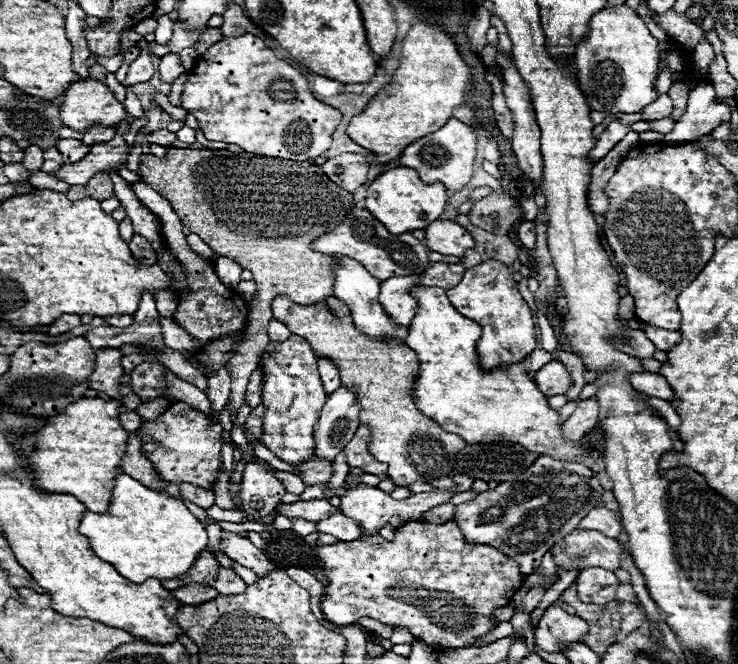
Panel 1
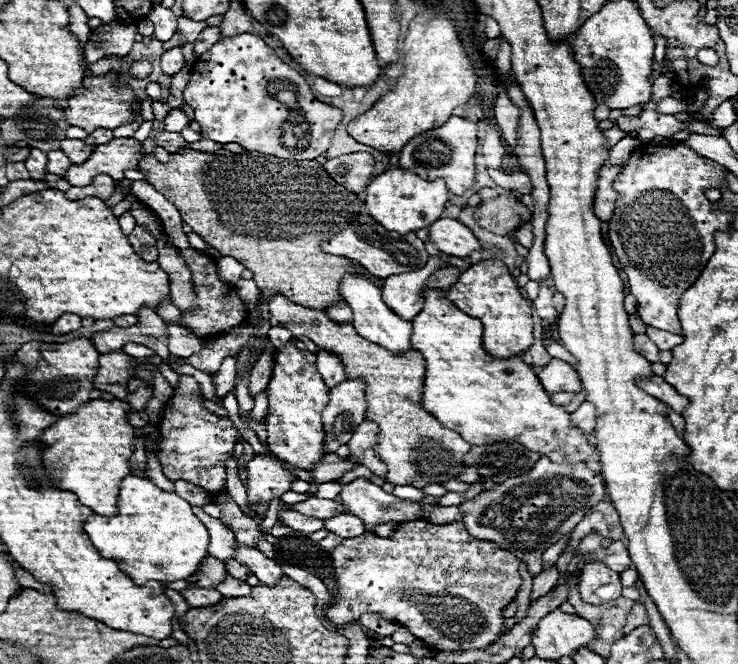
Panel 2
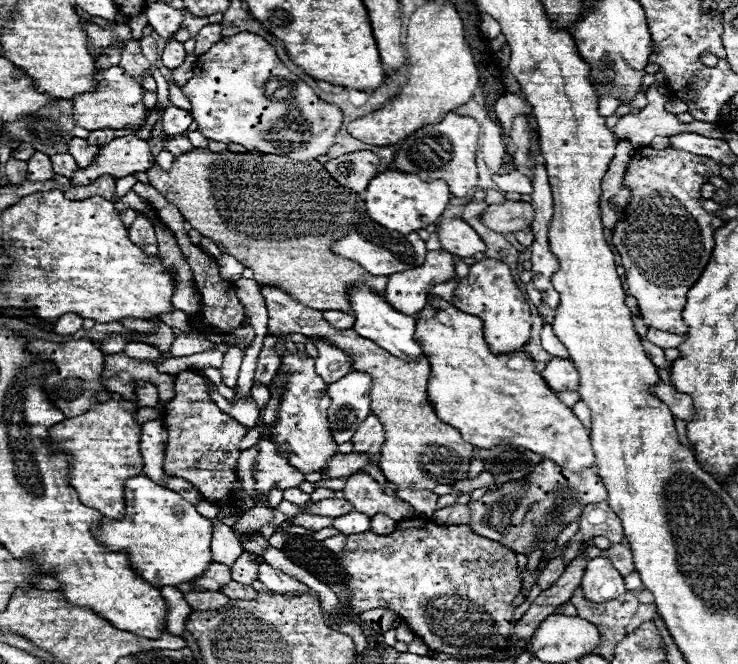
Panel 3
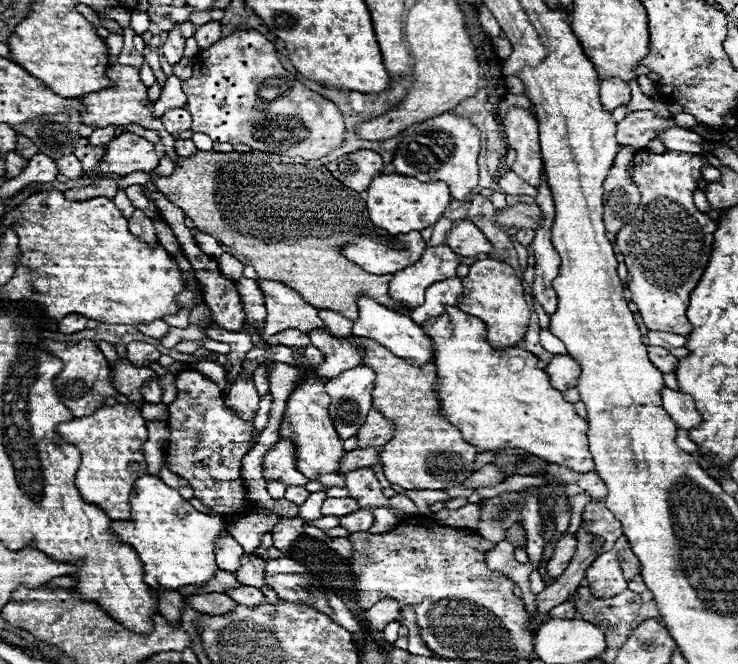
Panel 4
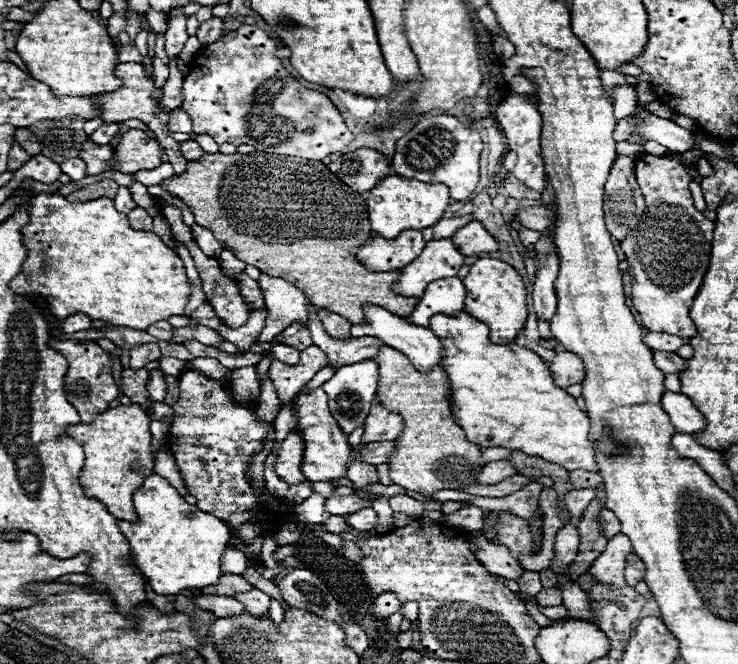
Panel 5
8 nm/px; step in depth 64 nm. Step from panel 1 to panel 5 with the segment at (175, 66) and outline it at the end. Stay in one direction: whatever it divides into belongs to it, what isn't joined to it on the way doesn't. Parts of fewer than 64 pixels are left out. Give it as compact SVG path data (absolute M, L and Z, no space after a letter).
M176 6L170 10L170 18L168 18L168 30L166 30L166 52L168 56L178 56L188 40L188 32L186 32L186 20L188 16L182 12L182 6Z

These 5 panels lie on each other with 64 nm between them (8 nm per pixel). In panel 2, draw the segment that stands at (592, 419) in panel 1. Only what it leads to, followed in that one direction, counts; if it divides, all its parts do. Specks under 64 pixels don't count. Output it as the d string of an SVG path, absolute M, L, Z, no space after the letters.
M582 402L576 412L572 412L572 422L584 430L586 434L594 430L594 406L590 402Z

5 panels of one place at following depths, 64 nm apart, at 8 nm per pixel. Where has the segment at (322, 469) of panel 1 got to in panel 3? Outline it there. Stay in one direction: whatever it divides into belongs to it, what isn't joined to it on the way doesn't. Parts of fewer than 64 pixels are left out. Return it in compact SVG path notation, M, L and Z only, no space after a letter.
M350 452L350 454L338 454L334 456L326 470L322 470L322 474L326 474L328 478L340 478L340 476L350 476L354 472L358 472L362 466L370 464L370 454L366 452Z

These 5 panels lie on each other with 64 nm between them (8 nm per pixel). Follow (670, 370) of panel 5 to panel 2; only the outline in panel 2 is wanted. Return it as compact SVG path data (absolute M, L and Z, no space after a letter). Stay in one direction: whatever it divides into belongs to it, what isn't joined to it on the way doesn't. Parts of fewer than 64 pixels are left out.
M636 334L634 336L634 346L650 362L660 362L660 350L656 348L656 344L652 344L652 340L648 340L646 334Z

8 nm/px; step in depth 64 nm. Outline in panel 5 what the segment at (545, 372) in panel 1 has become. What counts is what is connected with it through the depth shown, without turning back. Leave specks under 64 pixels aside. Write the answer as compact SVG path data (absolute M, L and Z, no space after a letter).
M558 352L550 362L550 370L554 372L554 380L560 388L568 388L584 380L586 370L582 360L572 352Z

